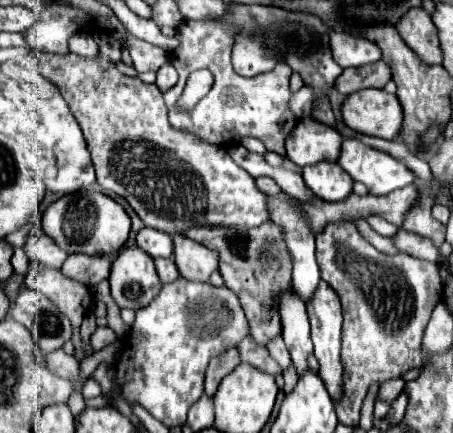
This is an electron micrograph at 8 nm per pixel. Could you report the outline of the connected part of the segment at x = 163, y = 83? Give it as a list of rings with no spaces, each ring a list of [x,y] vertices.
[[[164,64],[164,66],[162,66],[158,72],[156,72],[156,76],[158,76],[156,86],[158,86],[162,92],[166,92],[168,88],[172,88],[172,86],[176,84],[176,80],[178,80],[176,70],[172,68],[172,64]]]

